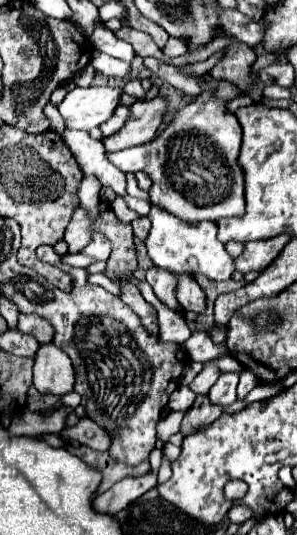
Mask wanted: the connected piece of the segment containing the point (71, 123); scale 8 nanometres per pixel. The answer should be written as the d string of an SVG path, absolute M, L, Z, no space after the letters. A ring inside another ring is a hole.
M110 86L74 88L58 104L58 112L68 130L92 130L112 116L120 94L120 88Z

